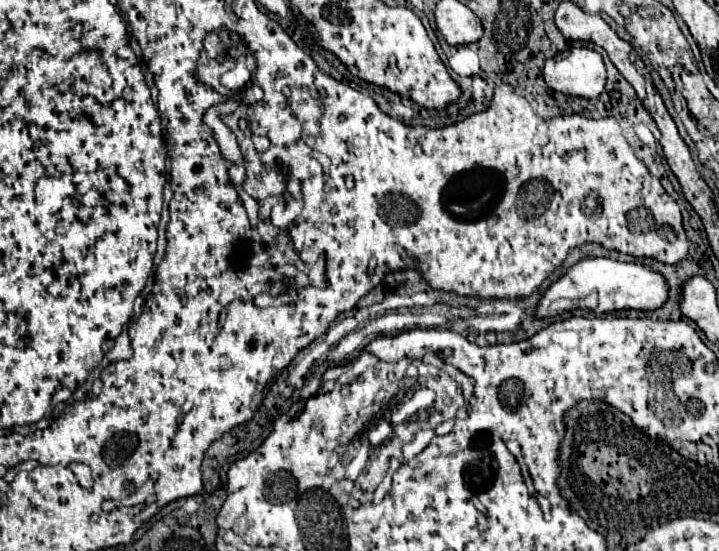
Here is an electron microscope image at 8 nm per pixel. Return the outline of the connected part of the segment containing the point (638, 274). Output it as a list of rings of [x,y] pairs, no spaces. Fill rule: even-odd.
[[[582,259],[566,275],[550,285],[538,303],[538,317],[554,317],[570,309],[580,307],[580,301],[590,293],[598,293],[598,305],[592,309],[596,315],[622,311],[622,309],[640,309],[654,311],[668,301],[668,283],[662,273],[650,269],[642,263],[624,263],[616,259]]]

